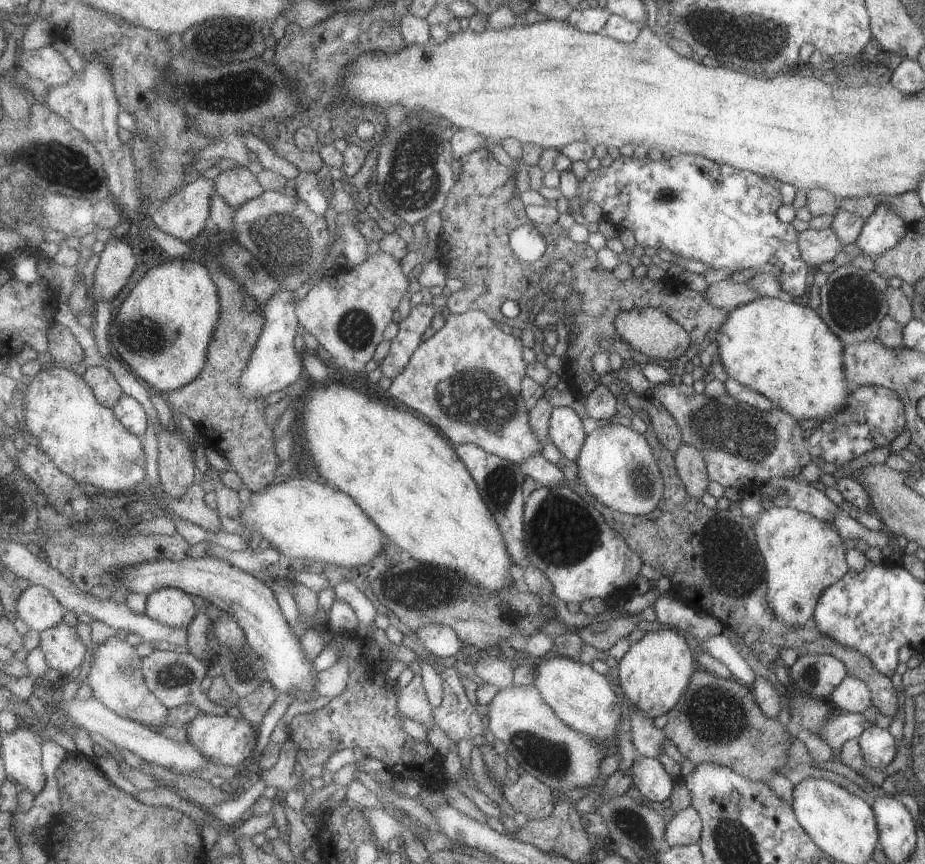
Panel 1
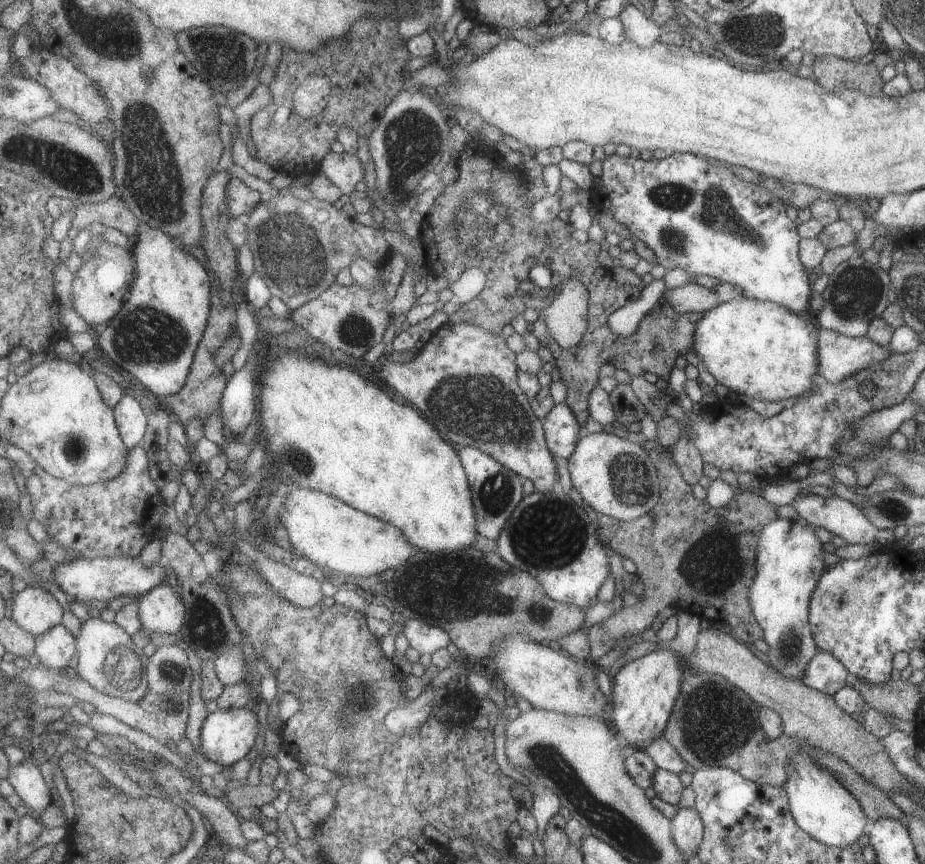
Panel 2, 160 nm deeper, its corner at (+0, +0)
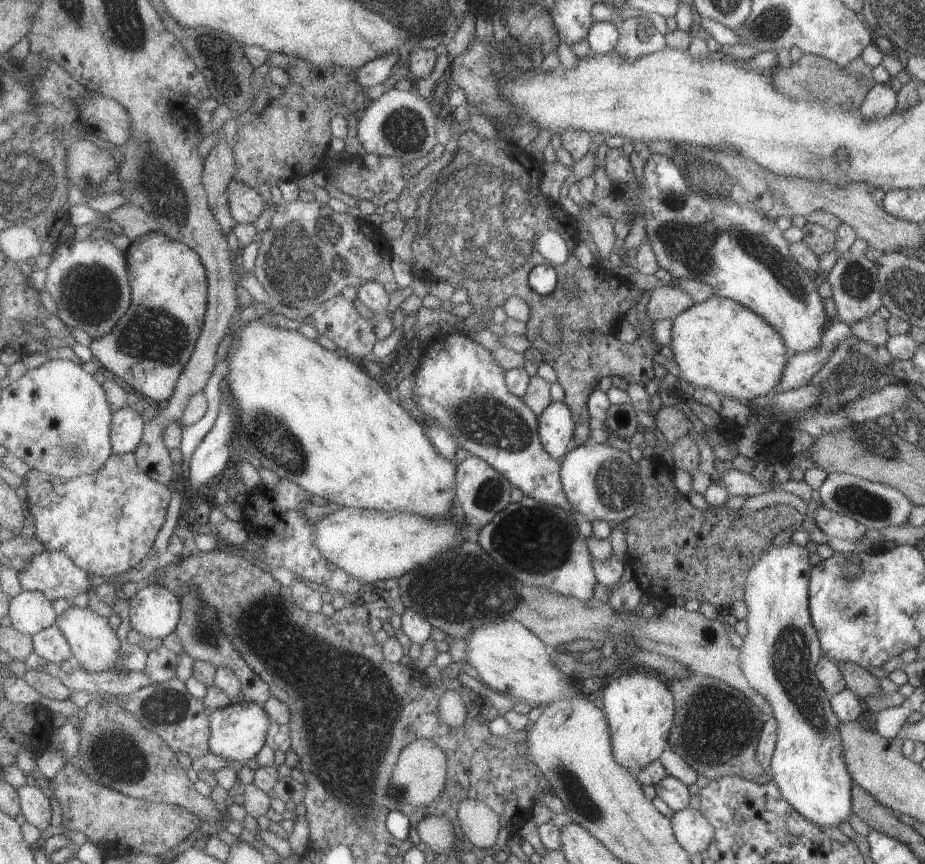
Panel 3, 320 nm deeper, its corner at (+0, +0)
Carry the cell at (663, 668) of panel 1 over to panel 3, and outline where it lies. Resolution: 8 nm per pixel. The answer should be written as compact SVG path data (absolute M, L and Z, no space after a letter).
M635 669L605 680L596 701L605 714L613 760L621 764L627 772L635 774L659 759L661 752L668 748L667 736L673 725L674 703L669 688L656 676L648 676L647 671Z

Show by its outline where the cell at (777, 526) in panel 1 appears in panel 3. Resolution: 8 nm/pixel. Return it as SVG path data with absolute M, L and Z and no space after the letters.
M791 541L779 546L767 546L745 580L744 600L747 606L747 635L739 649L739 668L753 690L757 690L773 710L771 717L777 724L777 740L771 756L769 773L781 796L790 808L819 828L838 828L851 814L851 778L845 768L839 740L840 721L829 704L831 696L825 694L815 677L815 664L823 655L819 640L810 620L808 608L809 552Z

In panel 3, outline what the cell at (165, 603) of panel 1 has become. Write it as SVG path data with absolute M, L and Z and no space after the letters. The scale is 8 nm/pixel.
M151 584L132 596L132 628L149 639L163 639L176 632L182 616L180 596Z

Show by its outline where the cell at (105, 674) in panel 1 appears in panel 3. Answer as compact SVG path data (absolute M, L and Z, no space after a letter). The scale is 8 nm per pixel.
M71 605L60 615L56 626L59 626L68 637L69 644L72 645L75 664L93 674L115 670L114 663L119 658L119 652L121 652L124 641L119 638L117 629L111 626L105 616L93 612L88 607L79 608L79 606Z

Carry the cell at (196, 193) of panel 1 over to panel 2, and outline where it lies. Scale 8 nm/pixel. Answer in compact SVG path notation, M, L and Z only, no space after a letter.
M143 227L141 232L136 236L131 245L135 260L136 260L136 279L132 284L130 297L124 302L124 307L120 310L120 314L107 324L105 330L98 338L98 346L102 350L102 355L108 356L115 364L131 373L137 385L146 394L153 394L160 399L164 396L164 402L171 395L176 395L188 382L189 373L192 371L192 364L195 363L197 349L200 347L201 339L204 338L205 331L208 327L210 314L212 311L212 286L209 272L203 268L203 264L191 254L187 252L182 245L175 240L171 235L156 228Z

